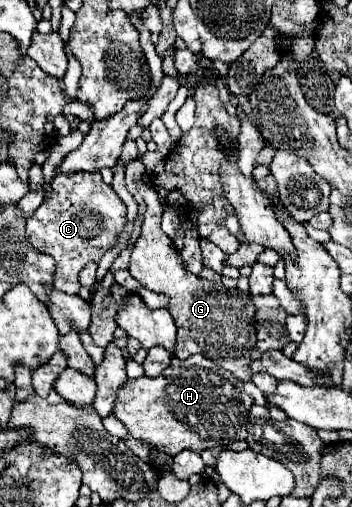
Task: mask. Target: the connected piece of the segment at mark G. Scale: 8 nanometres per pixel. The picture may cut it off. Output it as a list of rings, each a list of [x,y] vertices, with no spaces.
[[[140,181],[138,193],[146,201],[146,217],[142,223],[142,233],[132,251],[128,271],[136,281],[140,281],[140,285],[152,291],[162,291],[170,299],[168,311],[178,327],[174,357],[186,359],[190,355],[200,353],[212,359],[218,367],[234,373],[240,381],[250,381],[252,379],[250,353],[256,347],[256,321],[254,321],[256,307],[252,303],[252,295],[240,291],[238,287],[222,289],[222,283],[210,283],[190,273],[184,267],[182,257],[174,249],[172,239],[160,229],[164,207],[156,191]]]

